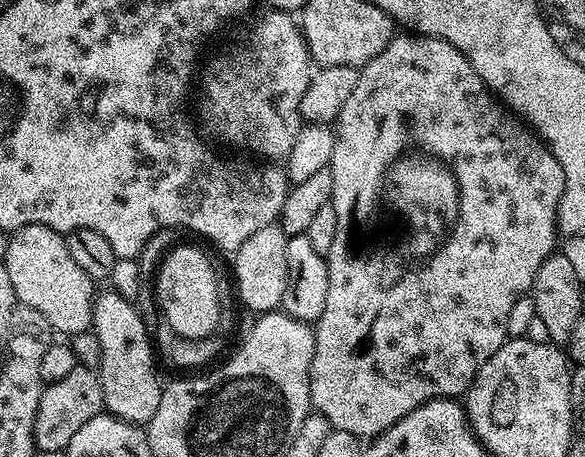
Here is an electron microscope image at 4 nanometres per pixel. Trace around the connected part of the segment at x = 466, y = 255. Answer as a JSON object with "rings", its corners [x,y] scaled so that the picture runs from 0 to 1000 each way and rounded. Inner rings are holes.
{"rings":[[[682,72],[622,147],[612,149],[610,186],[597,204],[571,271],[573,315],[566,346],[569,422],[566,446],[576,466],[576,519],[569,545],[556,560],[562,589],[562,641],[556,650],[556,685],[538,700],[538,753],[532,792],[532,886],[537,906],[556,912],[576,943],[603,947],[615,963],[632,965],[662,943],[685,912],[706,904],[737,873],[776,873],[797,867],[812,818],[856,764],[870,735],[870,683],[892,646],[915,621],[918,589],[950,547],[952,449],[966,414],[966,379],[952,361],[952,344],[928,306],[889,265],[815,168],[809,142],[768,90],[737,77]]]}

